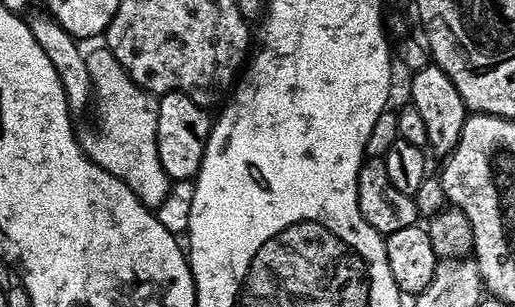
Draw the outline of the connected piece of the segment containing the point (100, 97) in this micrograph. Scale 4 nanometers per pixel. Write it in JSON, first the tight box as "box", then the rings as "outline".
{"box":[79,47,170,210],"outline":[[[100,47],[85,56],[86,68],[89,71],[94,90],[94,111],[96,109],[96,129],[79,138],[84,153],[102,171],[110,171],[149,209],[159,210],[159,205],[168,197],[170,179],[162,167],[162,159],[158,159],[158,100],[148,93],[114,59],[112,52]]]}

